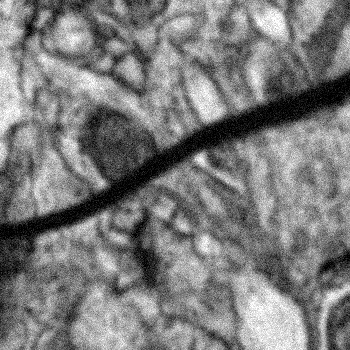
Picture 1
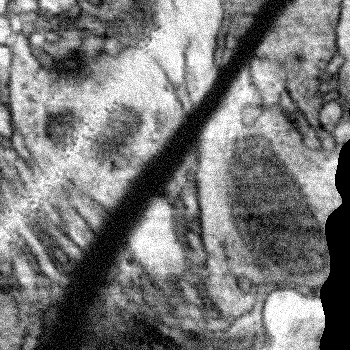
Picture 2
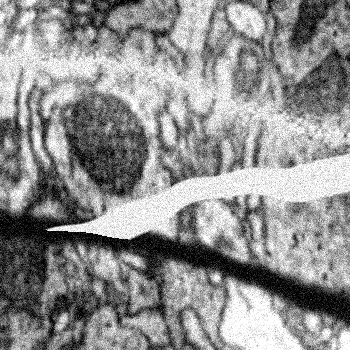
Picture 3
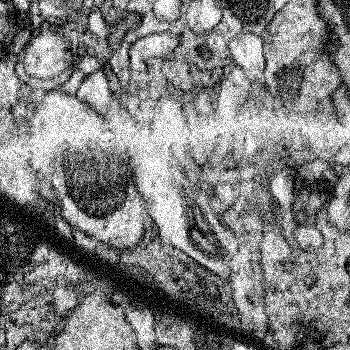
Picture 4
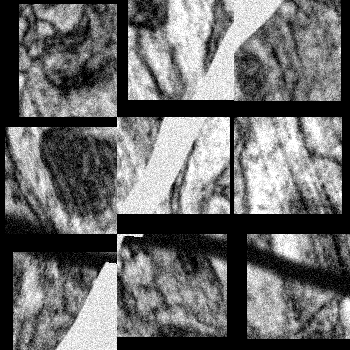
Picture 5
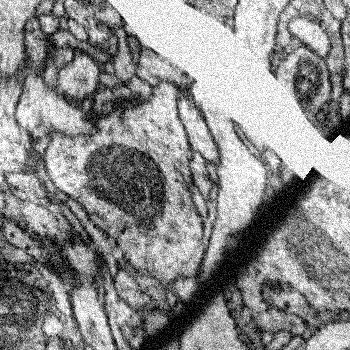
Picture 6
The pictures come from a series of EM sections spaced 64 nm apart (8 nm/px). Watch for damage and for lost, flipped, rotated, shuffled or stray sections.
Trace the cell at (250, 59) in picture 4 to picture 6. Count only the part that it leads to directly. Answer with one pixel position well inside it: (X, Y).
(311, 35)

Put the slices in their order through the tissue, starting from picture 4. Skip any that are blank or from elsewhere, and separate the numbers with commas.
4, 1, 3, 6, 5, 2

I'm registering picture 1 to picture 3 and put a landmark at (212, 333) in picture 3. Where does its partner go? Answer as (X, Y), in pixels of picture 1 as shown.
(200, 291)

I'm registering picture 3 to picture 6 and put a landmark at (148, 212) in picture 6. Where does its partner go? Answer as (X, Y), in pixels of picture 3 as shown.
(122, 171)

